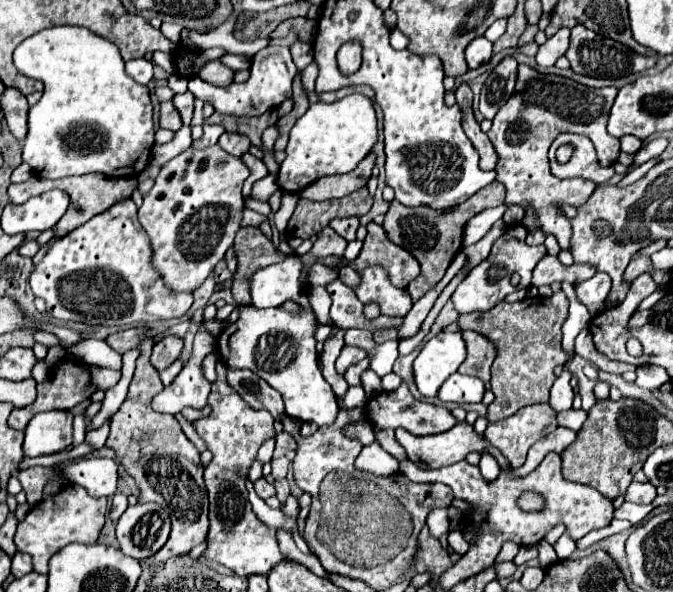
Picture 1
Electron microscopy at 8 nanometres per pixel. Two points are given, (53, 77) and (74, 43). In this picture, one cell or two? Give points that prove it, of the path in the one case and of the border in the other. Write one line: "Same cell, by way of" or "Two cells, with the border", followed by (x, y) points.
Same cell, by way of (56, 57)

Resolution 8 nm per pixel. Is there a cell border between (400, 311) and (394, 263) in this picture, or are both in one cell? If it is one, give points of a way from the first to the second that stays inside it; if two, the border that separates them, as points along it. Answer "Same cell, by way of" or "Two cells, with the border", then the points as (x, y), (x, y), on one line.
Two cells, with the border (357, 270), (365, 269), (365, 267), (370, 266), (384, 267), (385, 269), (387, 269), (391, 283), (395, 285), (395, 287), (401, 289), (407, 288)

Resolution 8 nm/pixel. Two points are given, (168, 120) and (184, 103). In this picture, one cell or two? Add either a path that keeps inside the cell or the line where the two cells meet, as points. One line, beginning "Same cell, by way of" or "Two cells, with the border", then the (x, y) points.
Two cells, with the border (172, 101), (175, 104), (175, 107), (177, 108), (179, 115), (181, 116), (183, 126)

